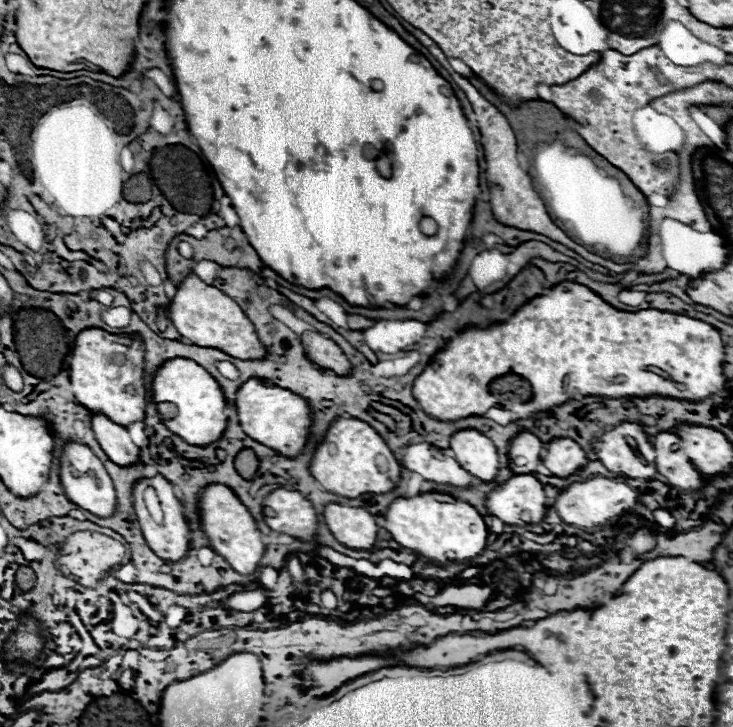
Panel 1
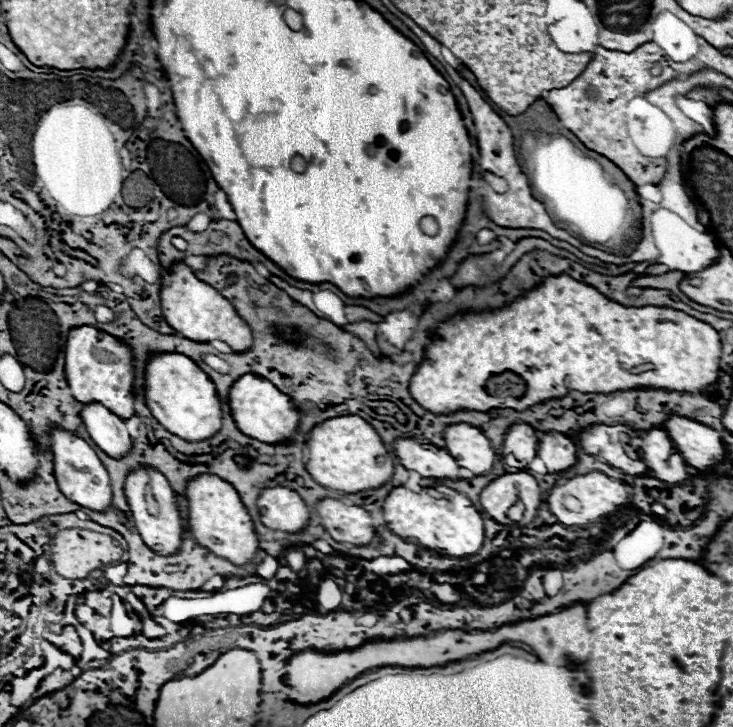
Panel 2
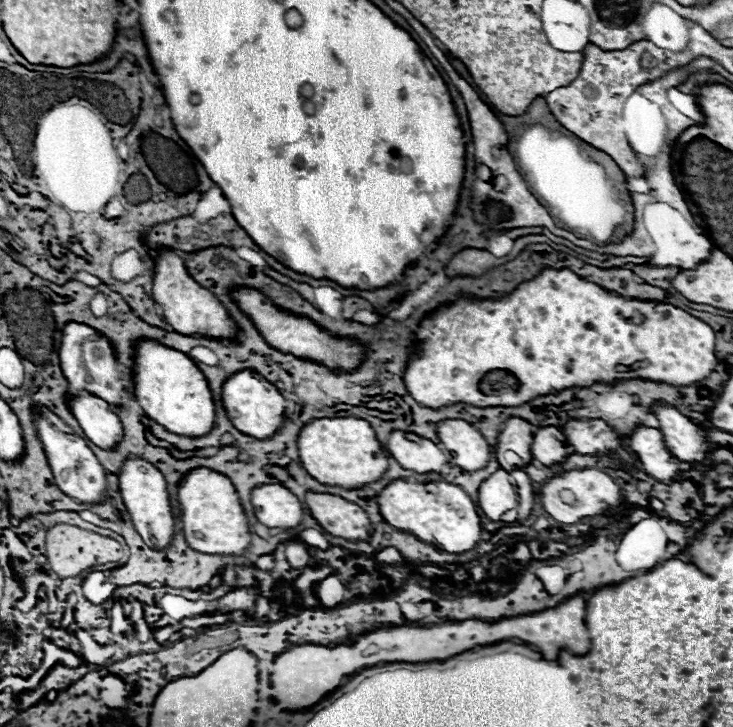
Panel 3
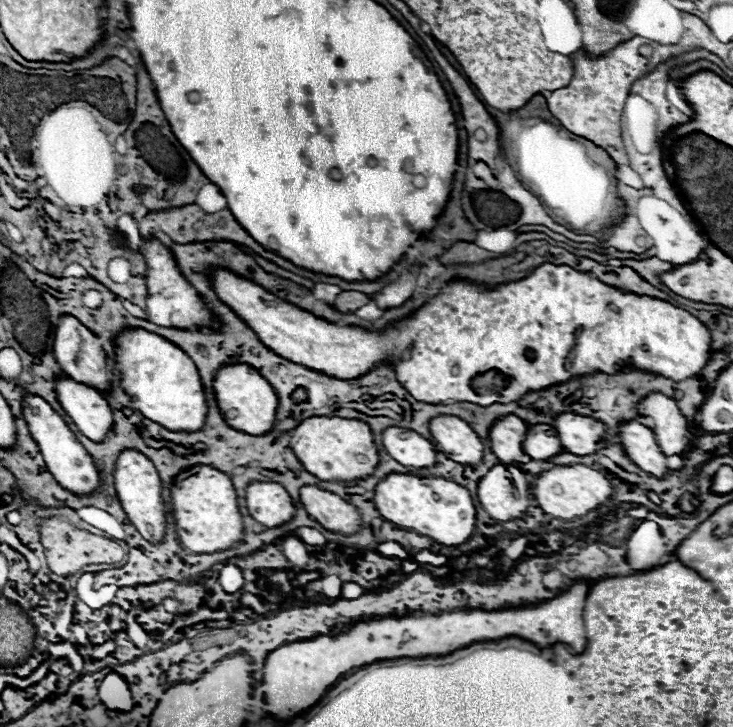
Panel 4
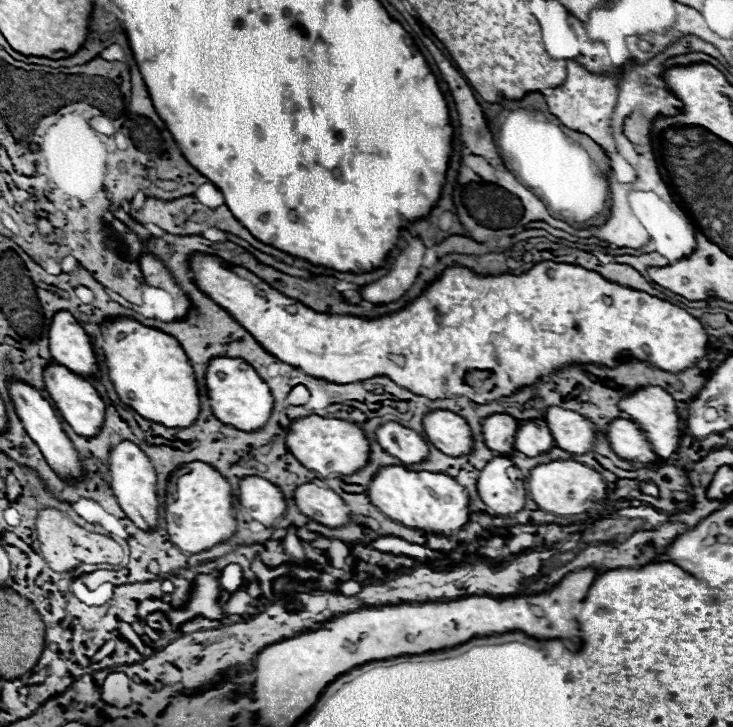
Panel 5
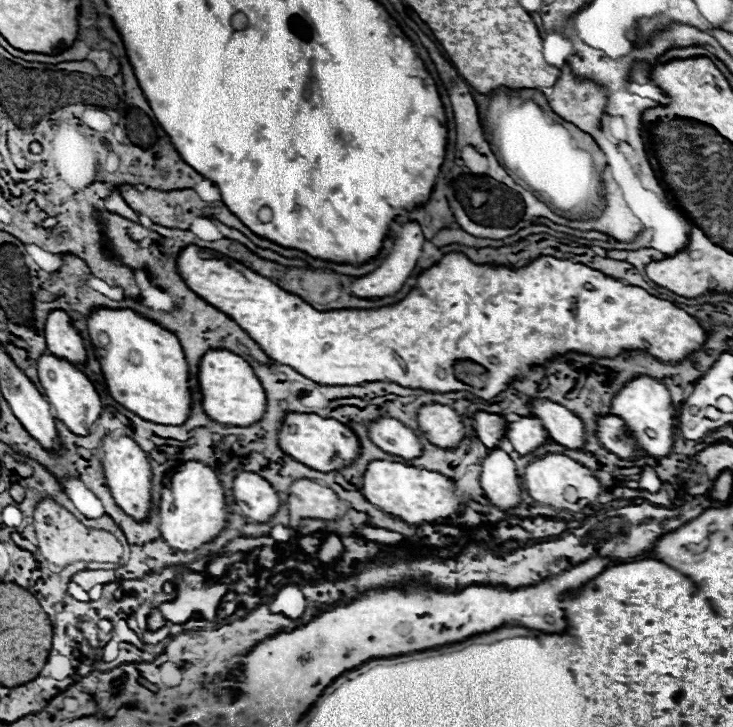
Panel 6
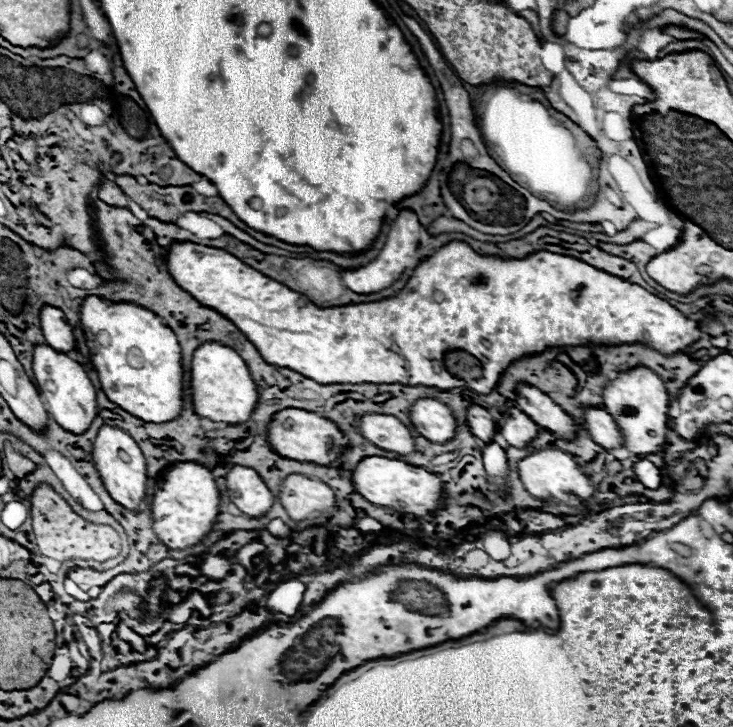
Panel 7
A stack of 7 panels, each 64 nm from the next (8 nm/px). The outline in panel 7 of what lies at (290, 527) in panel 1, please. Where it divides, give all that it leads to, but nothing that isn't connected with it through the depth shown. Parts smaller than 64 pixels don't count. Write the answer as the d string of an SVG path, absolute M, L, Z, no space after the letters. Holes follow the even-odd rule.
M232 466L226 476L226 488L230 500L246 516L262 518L274 506L274 494L252 468Z

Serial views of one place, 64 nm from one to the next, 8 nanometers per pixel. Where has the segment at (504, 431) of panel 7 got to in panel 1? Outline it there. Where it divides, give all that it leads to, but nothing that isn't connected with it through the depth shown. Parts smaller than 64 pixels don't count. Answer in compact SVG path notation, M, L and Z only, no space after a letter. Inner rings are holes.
M570 438L552 440L548 442L548 446L550 448L544 452L542 460L544 460L544 466L558 478L568 478L588 464L584 448Z

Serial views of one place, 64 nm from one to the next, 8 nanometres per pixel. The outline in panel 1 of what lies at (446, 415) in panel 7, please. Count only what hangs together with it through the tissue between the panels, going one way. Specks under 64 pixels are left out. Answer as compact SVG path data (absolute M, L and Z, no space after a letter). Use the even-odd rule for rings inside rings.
M478 430L456 432L450 440L450 450L454 452L456 462L472 476L484 482L492 482L498 476L498 450L492 440Z

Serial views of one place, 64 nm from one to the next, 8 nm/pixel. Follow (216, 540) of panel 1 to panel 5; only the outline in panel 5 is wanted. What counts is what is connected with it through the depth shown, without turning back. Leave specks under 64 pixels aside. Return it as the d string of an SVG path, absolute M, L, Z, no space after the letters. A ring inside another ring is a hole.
M190 462L174 474L166 498L166 532L176 546L198 554L230 540L236 528L238 522L232 506L232 488L218 470L204 462Z

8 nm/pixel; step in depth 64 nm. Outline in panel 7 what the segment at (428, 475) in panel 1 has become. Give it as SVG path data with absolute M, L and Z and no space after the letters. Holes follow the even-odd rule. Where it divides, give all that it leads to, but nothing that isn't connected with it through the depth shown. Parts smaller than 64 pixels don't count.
M368 414L360 420L360 432L368 438L374 446L382 450L396 452L402 456L416 452L416 442L410 430L394 416L384 414Z

